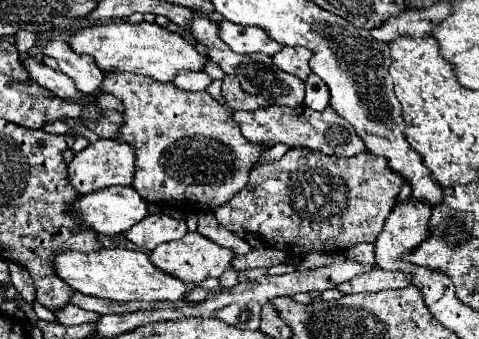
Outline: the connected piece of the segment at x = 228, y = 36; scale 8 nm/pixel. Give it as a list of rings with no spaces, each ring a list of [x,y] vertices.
[[[223,21],[219,25],[221,29],[221,39],[235,51],[235,53],[267,53],[267,55],[275,55],[279,53],[285,45],[277,43],[275,39],[271,39],[263,29],[251,25],[237,25],[231,21]]]

